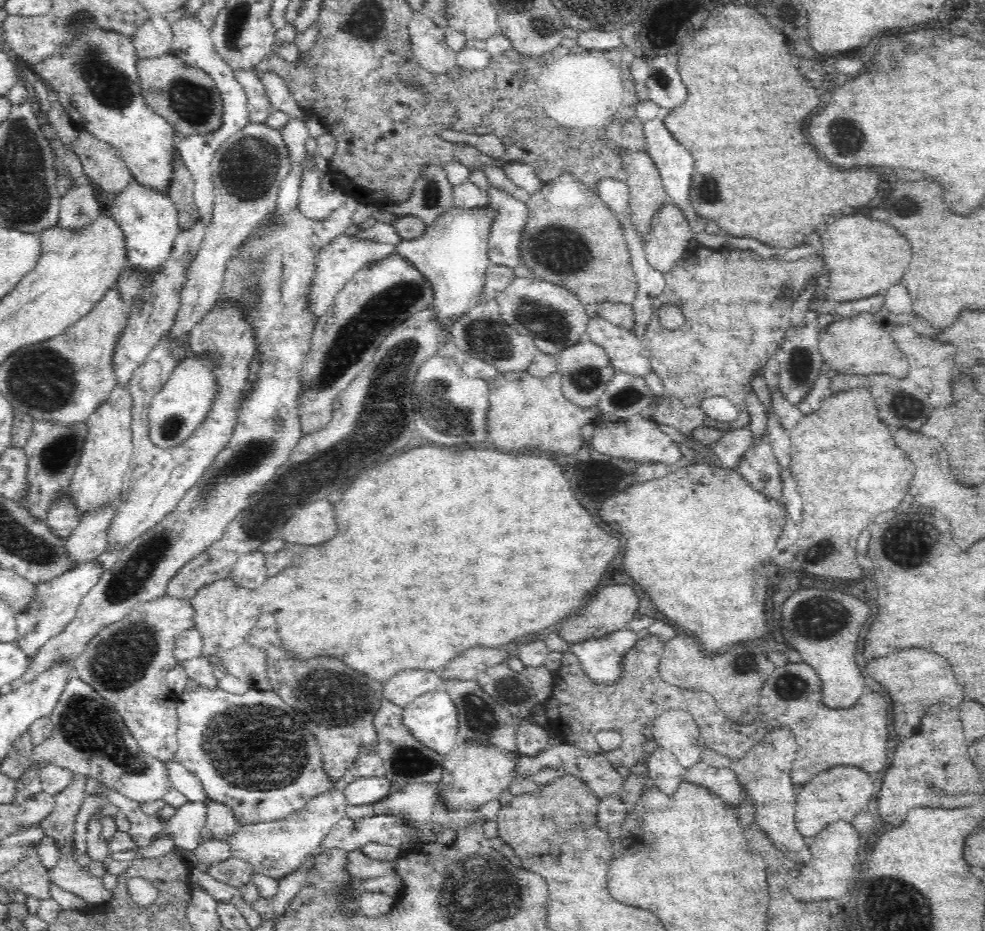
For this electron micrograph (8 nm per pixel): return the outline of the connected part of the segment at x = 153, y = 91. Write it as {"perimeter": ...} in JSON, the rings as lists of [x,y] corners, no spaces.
{"perimeter":[[[176,55],[138,59],[139,87],[146,104],[184,136],[215,131],[222,122],[223,100],[210,75]]]}

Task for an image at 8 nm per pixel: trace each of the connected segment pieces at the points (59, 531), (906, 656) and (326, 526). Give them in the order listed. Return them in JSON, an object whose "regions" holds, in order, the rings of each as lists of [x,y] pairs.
{"regions":[[[[69,494],[63,495],[65,498],[48,510],[50,514],[48,514],[48,521],[46,521],[51,534],[60,540],[67,539],[81,522],[79,512],[75,510],[73,505],[74,501],[72,501]]],[[[910,648],[910,650],[902,650],[896,654],[878,658],[866,666],[866,672],[868,672],[867,675],[872,676],[873,680],[887,688],[892,703],[894,703],[893,725],[902,739],[916,734],[914,730],[920,726],[920,720],[929,706],[940,702],[958,706],[966,698],[966,692],[956,682],[948,660],[936,652],[928,652],[922,648]]],[[[330,500],[308,503],[297,510],[282,527],[286,543],[312,546],[334,538],[338,532],[336,510]]]]}

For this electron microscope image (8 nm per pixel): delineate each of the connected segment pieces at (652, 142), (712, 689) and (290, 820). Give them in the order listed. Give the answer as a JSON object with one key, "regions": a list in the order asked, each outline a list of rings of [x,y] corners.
{"regions":[[[[648,120],[643,128],[648,144],[646,151],[660,168],[668,196],[672,202],[678,202],[678,206],[686,208],[690,204],[688,198],[694,170],[692,154],[678,140],[674,140],[662,120]]],[[[683,631],[665,644],[661,660],[658,670],[662,679],[684,689],[698,689],[710,694],[731,722],[748,725],[762,716],[761,690],[776,666],[762,650],[758,650],[758,646],[754,646],[754,642],[740,641],[726,645],[716,653],[708,653],[700,648],[692,634]]],[[[330,790],[315,796],[298,812],[276,822],[240,825],[228,838],[231,854],[246,861],[253,872],[282,878],[297,869],[304,859],[330,834],[334,825],[346,817],[347,802],[343,791]]]]}

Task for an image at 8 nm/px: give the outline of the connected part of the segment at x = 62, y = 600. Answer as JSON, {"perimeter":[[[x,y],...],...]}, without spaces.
{"perimeter":[[[96,560],[72,567],[64,574],[35,585],[33,601],[25,609],[15,613],[17,638],[15,645],[27,656],[33,659],[38,650],[54,636],[58,636],[71,620],[74,620],[83,596],[98,582],[104,568]]]}

